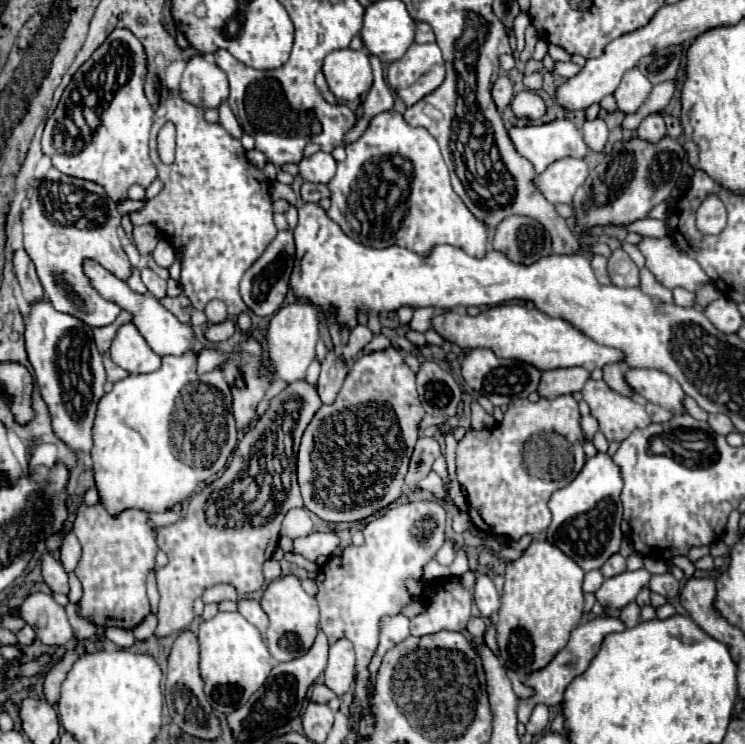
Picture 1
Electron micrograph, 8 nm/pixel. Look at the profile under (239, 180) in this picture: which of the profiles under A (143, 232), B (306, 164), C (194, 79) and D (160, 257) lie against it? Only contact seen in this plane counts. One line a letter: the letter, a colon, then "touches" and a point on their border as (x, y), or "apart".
A: touches (152, 225)
B: apart
C: touches (190, 102)
D: touches (171, 245)

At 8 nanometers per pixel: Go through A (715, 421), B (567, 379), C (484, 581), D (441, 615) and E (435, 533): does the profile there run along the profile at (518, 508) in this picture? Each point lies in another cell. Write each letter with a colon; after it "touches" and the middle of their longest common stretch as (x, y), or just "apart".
A: apart
B: touches (557, 397)
C: apart
D: apart
E: apart

